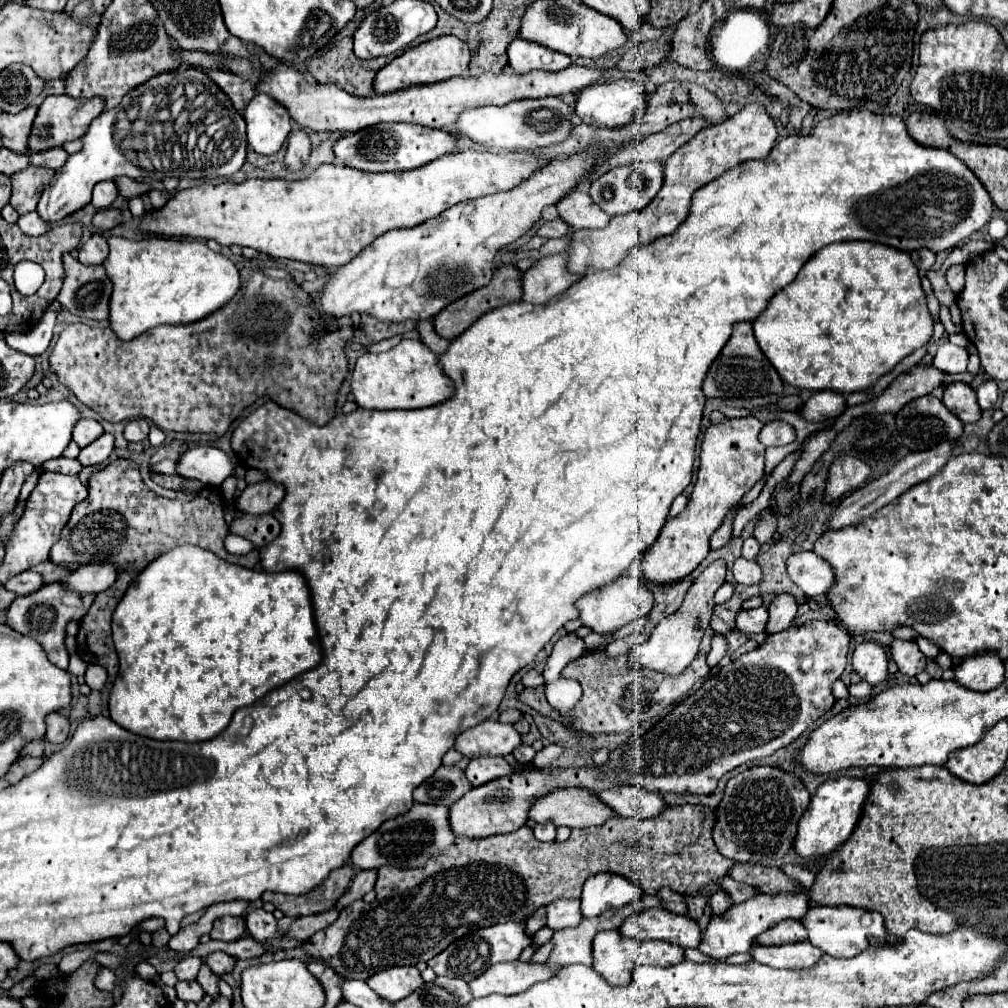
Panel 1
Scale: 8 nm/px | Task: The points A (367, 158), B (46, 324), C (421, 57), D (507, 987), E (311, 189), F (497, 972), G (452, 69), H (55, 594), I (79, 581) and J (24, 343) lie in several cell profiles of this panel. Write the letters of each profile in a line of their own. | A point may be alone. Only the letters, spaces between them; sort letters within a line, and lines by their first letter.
A
B J
C G
D F
E
H
I

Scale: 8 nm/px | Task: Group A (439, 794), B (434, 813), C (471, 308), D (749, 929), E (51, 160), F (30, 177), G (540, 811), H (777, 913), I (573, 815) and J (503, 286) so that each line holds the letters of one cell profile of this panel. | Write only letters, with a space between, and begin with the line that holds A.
A
B
C J
D H
E
F
G I

